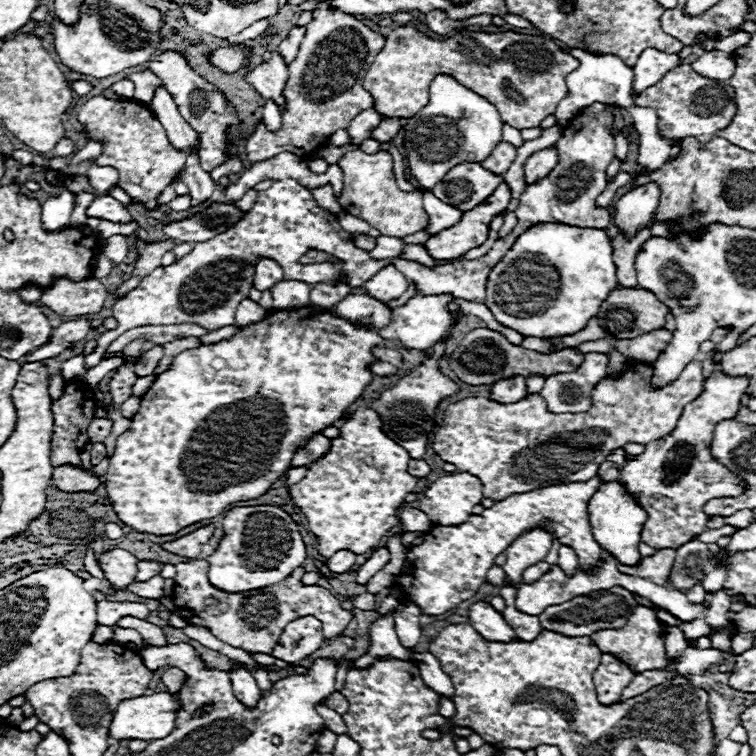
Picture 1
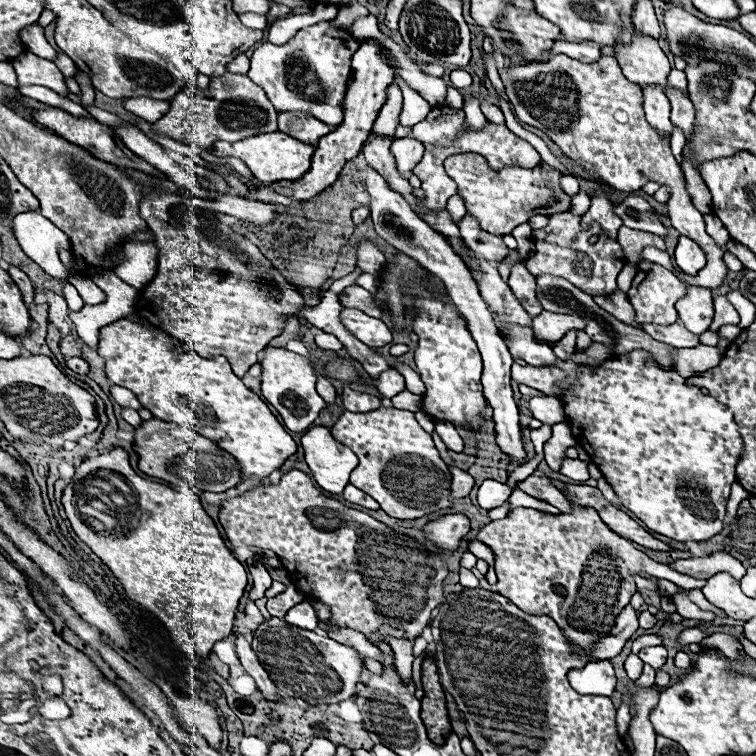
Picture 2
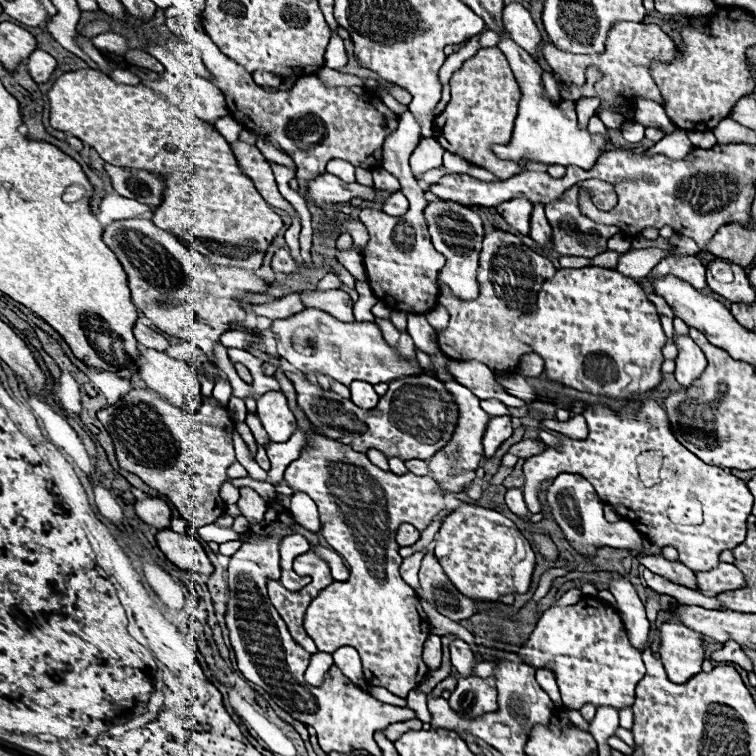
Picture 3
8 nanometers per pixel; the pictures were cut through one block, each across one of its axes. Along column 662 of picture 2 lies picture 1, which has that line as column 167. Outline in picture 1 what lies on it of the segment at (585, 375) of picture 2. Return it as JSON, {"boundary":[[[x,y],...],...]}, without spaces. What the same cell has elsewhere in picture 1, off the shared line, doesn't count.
{"boundary":[[[308,306],[308,308],[300,308],[300,310],[290,310],[290,312],[276,310],[274,314],[268,314],[260,322],[246,326],[246,328],[240,328],[238,334],[234,338],[230,338],[228,342],[202,344],[198,350],[188,350],[188,352],[182,352],[180,356],[176,356],[172,366],[166,372],[158,374],[158,378],[154,380],[150,390],[142,396],[140,410],[132,418],[132,426],[118,438],[116,450],[110,458],[110,468],[104,474],[106,494],[112,502],[114,512],[118,514],[118,520],[124,522],[126,526],[134,528],[136,532],[166,536],[166,534],[176,534],[194,522],[220,516],[232,504],[236,504],[240,500],[254,500],[254,498],[260,498],[262,494],[266,494],[270,490],[270,486],[282,474],[286,474],[286,470],[290,468],[290,460],[292,460],[294,452],[300,450],[300,446],[304,448],[304,442],[314,432],[322,432],[324,428],[328,428],[336,420],[340,420],[344,416],[344,410],[352,402],[358,400],[358,396],[362,394],[366,384],[372,380],[372,374],[366,368],[370,362],[376,362],[376,358],[370,354],[372,346],[386,346],[386,342],[378,336],[378,332],[372,332],[366,328],[356,328],[350,322],[332,316],[330,312],[326,312],[322,308]]]}

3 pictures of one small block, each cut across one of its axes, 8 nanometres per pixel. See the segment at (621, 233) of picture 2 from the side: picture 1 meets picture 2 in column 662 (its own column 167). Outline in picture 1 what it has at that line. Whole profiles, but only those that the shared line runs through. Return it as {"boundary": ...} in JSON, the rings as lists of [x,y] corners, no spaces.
{"boundary":[[[166,240],[166,242],[154,244],[154,246],[138,242],[138,260],[136,260],[136,266],[134,266],[134,274],[136,276],[148,276],[148,272],[152,272],[154,268],[160,266],[162,254],[172,250],[174,244],[176,244],[174,240]]]}

